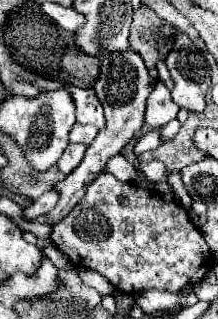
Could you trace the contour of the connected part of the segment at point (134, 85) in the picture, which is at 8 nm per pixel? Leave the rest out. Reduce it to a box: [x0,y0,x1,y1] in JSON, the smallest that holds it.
[41,49,153,225]

